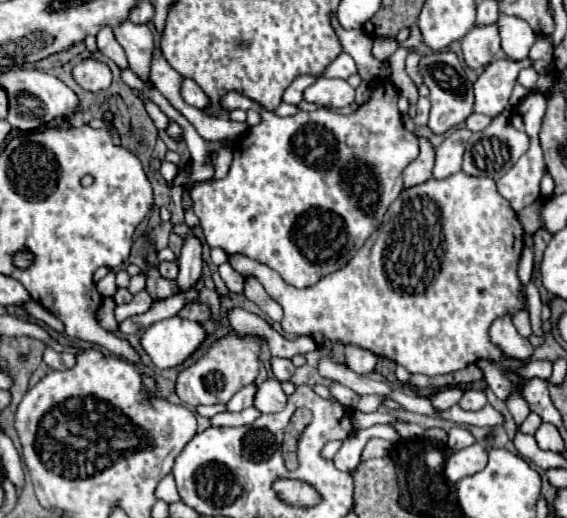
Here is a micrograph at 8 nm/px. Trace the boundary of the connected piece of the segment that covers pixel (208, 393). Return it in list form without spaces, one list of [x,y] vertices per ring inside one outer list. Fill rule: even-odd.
[[[230,330],[218,338],[202,358],[182,370],[176,378],[176,394],[188,406],[198,404],[226,404],[238,390],[254,384],[260,370],[260,350],[264,340],[252,334],[238,334]]]

